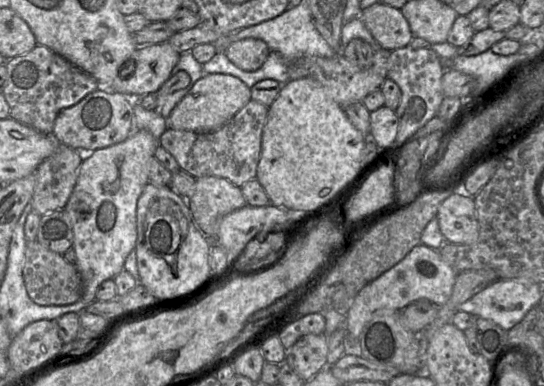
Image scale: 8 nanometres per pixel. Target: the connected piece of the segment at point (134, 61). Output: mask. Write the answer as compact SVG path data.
M167 41L138 46L132 57L118 66L118 77L112 82L110 90L123 95L155 93L172 75L179 56Z

